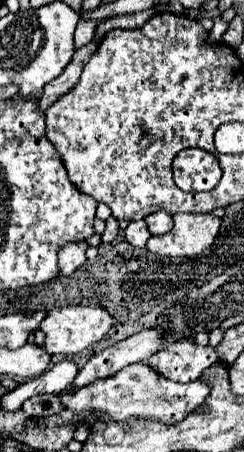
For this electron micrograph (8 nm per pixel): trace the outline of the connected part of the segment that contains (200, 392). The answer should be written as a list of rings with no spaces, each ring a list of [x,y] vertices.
[[[130,364],[122,368],[116,376],[92,382],[90,386],[84,386],[76,390],[74,394],[64,394],[64,396],[60,394],[60,400],[66,406],[66,410],[60,412],[58,416],[40,418],[40,422],[42,424],[70,424],[74,418],[86,418],[86,414],[92,412],[94,418],[108,414],[114,420],[128,420],[128,418],[146,420],[148,418],[148,420],[158,420],[162,424],[176,424],[184,420],[194,408],[198,408],[208,398],[208,394],[210,394],[210,386],[204,380],[178,384],[178,382],[158,376],[146,364]]]

